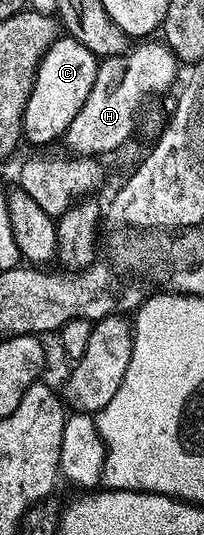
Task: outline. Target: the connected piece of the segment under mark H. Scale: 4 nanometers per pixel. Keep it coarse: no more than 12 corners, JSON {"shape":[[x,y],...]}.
{"shape":[[163,42],[105,56],[62,144],[104,158],[136,128],[155,88],[176,80]]}

